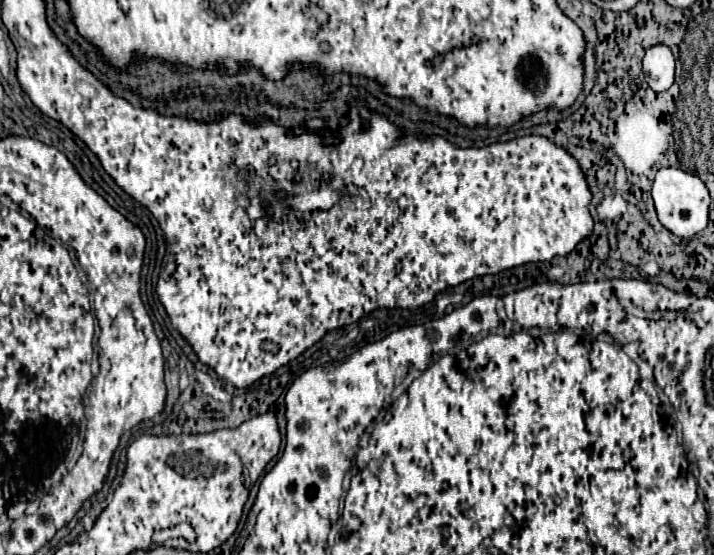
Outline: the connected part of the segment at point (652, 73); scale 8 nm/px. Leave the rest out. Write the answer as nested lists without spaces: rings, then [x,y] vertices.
[[[652,45],[646,49],[646,55],[642,59],[644,77],[652,91],[660,93],[672,87],[674,83],[674,55],[668,45]]]

